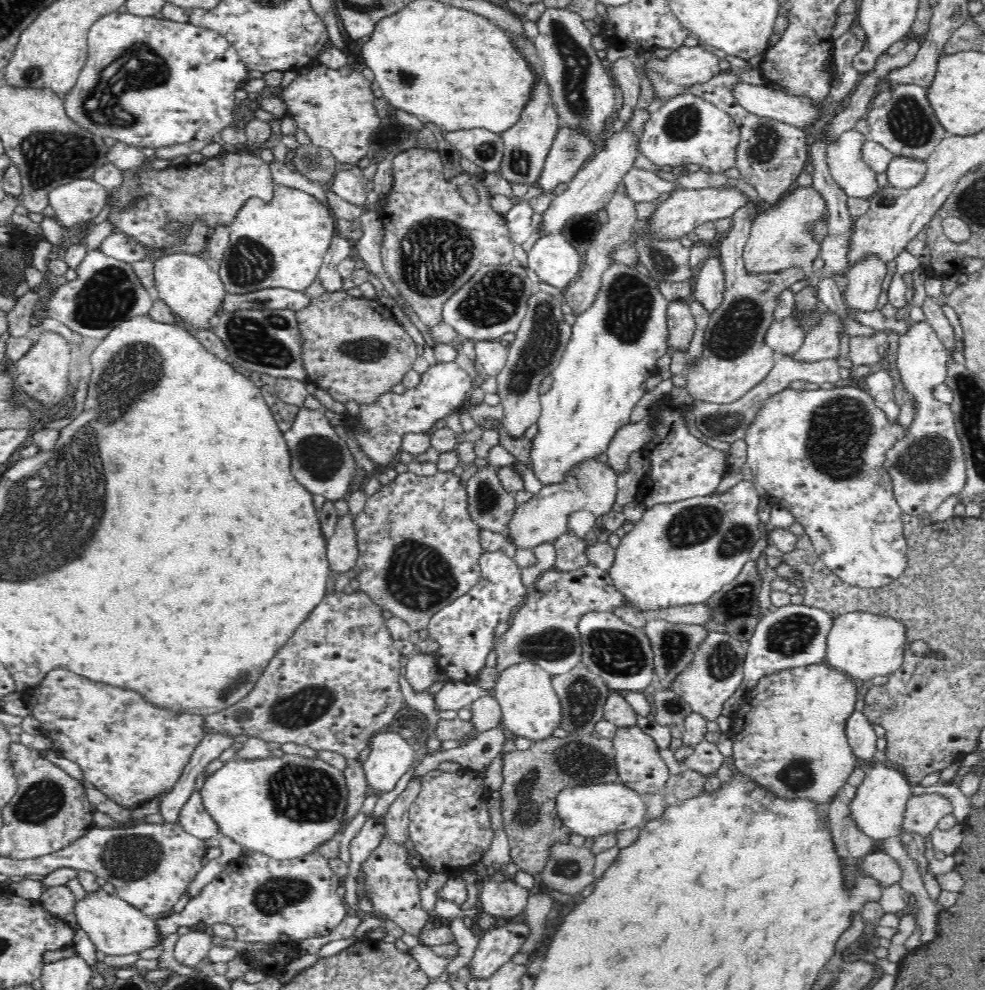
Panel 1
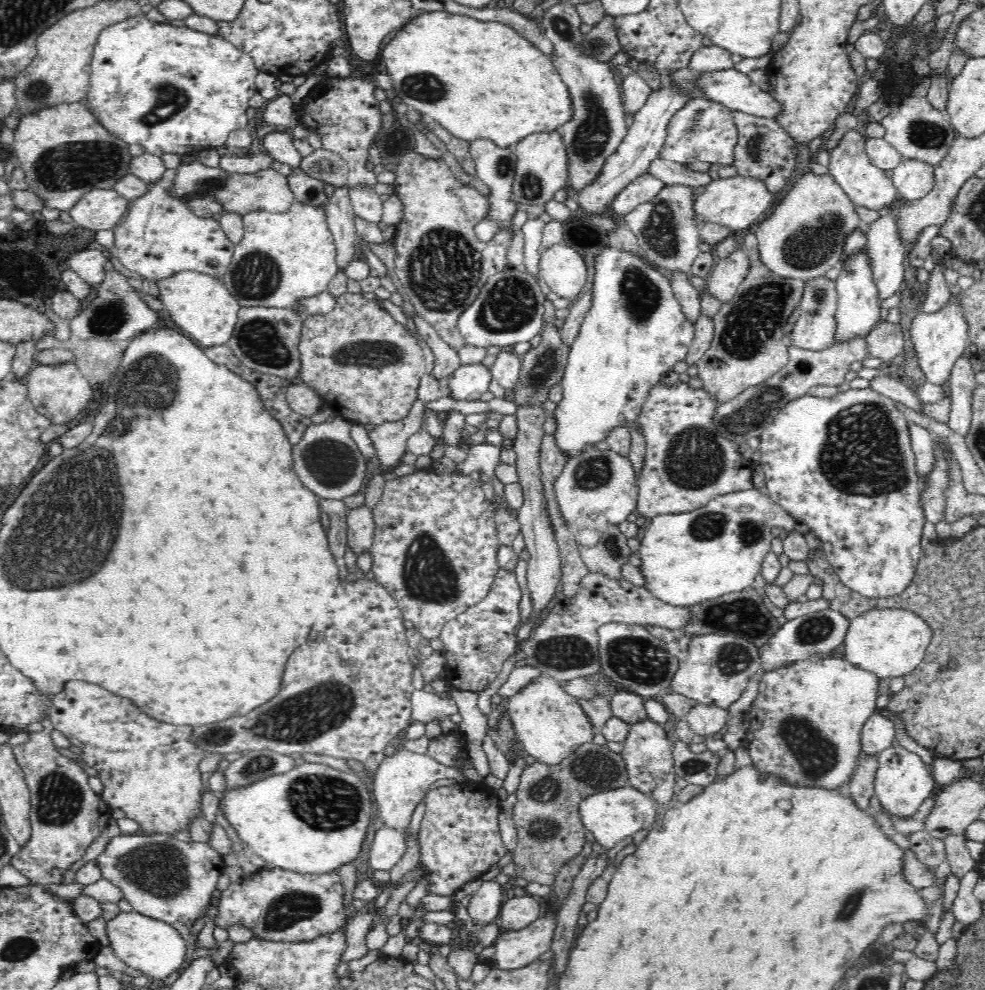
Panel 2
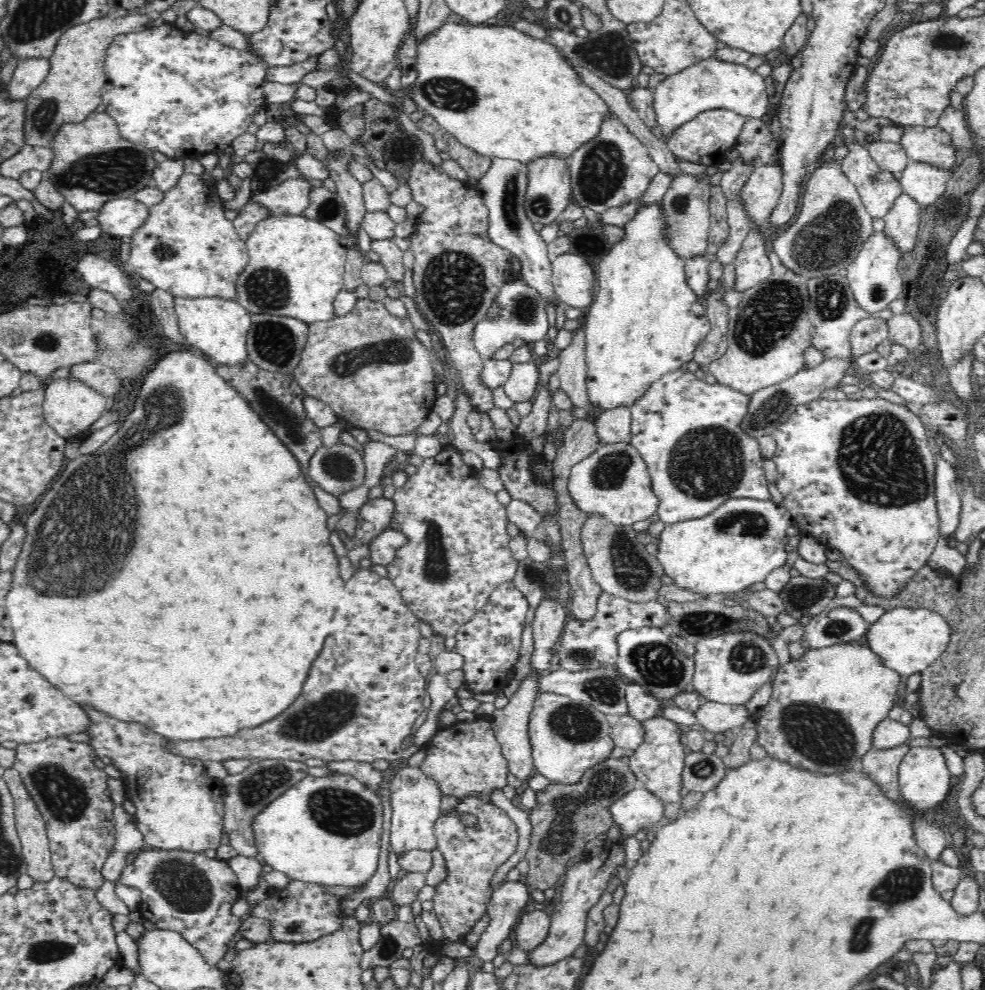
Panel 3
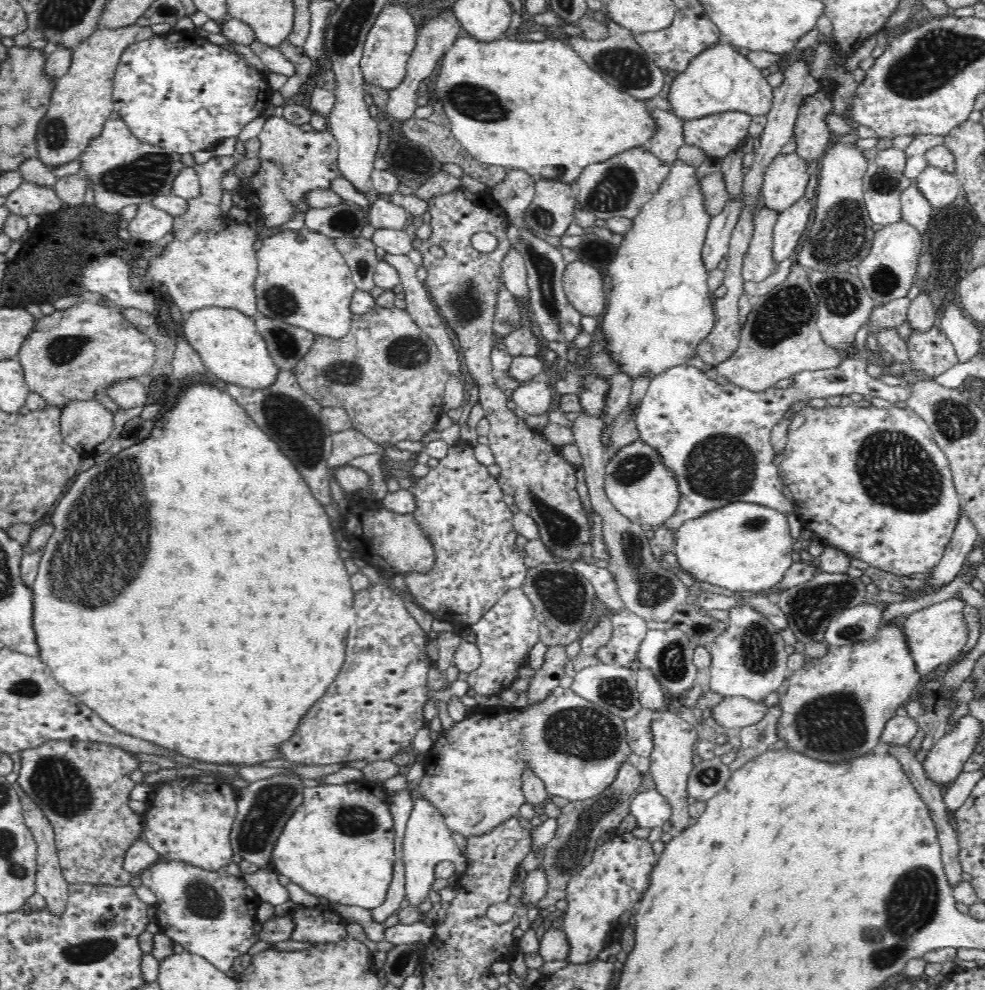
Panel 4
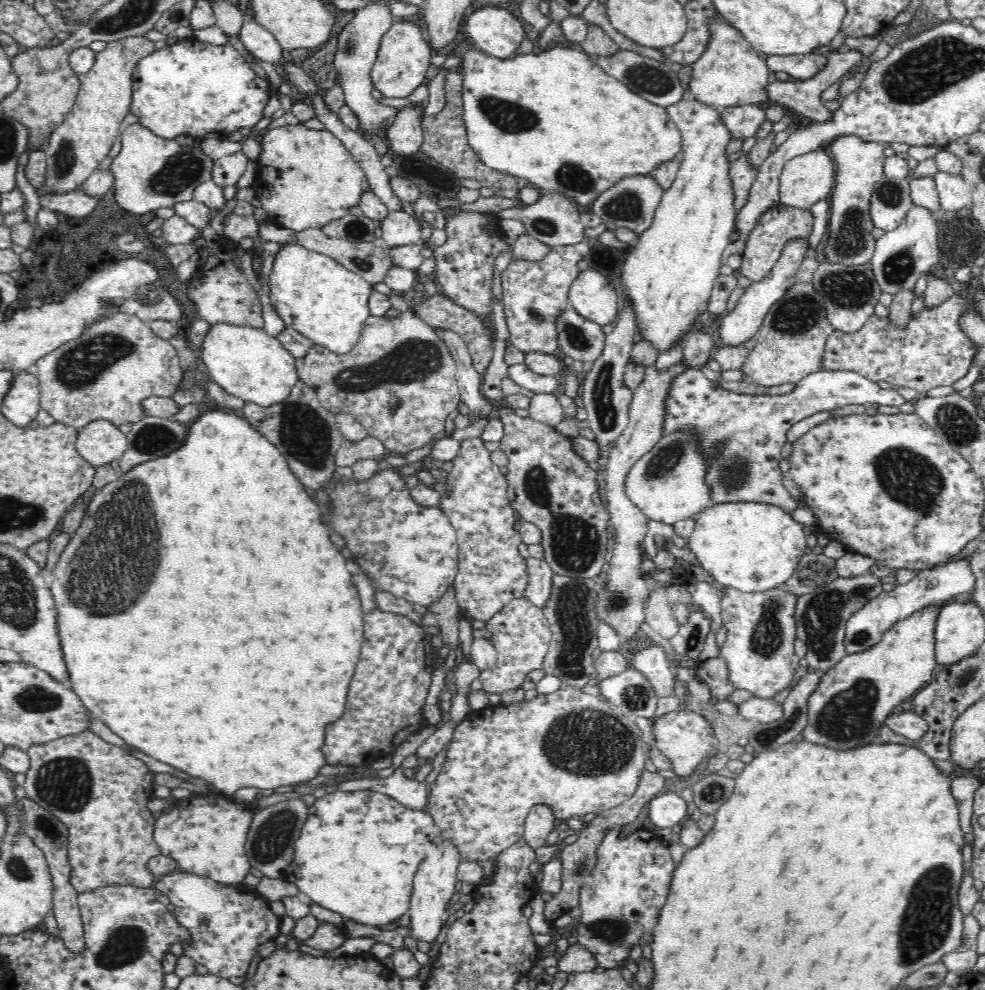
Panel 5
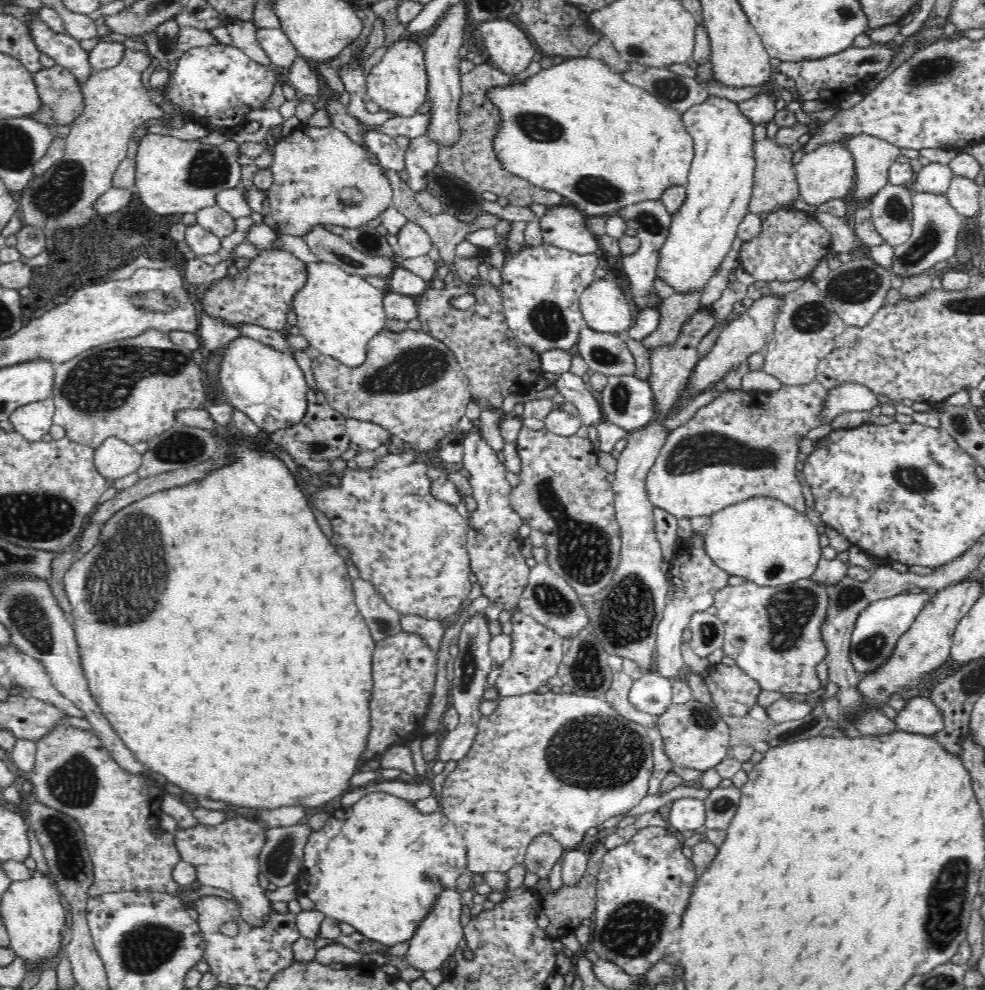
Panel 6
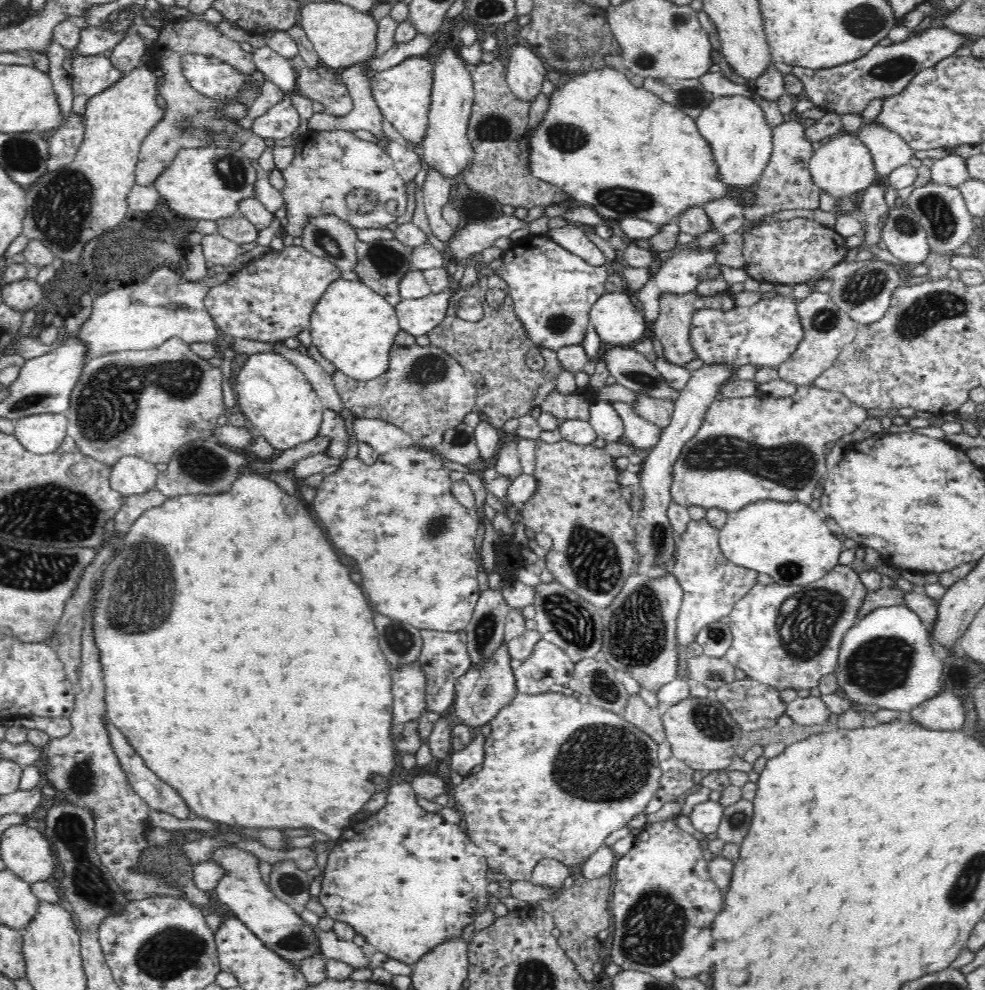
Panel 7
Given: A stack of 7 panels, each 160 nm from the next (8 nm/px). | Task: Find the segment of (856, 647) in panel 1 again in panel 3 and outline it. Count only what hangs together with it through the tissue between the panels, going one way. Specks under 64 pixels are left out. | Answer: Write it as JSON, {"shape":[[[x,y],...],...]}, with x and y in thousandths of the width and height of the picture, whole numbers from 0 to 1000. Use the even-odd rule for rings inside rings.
{"shape":[[[910,613],[902,615],[889,628],[880,632],[874,648],[886,659],[895,674],[922,685],[946,673],[957,662],[963,647],[963,632],[953,620],[938,614]]]}

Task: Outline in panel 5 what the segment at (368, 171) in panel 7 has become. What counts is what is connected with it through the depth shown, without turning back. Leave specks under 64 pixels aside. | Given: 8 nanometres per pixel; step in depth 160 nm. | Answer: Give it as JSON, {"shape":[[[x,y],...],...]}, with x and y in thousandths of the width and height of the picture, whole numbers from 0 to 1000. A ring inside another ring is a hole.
{"shape":[[[292,125],[274,129],[264,141],[265,152],[263,172],[260,174],[260,183],[255,190],[259,192],[264,201],[264,207],[272,219],[280,222],[280,226],[294,232],[326,230],[341,220],[347,220],[354,212],[363,207],[365,194],[376,192],[372,177],[361,164],[357,155],[333,130],[315,131],[305,125]]]}

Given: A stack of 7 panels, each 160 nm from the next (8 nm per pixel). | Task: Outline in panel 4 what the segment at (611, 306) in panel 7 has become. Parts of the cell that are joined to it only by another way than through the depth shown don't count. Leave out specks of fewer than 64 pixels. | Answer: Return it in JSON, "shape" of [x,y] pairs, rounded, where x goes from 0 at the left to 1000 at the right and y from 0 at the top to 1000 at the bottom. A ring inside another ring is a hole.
{"shape":[[[583,263],[574,269],[570,288],[579,307],[595,320],[608,320],[615,298],[610,277],[603,269]]]}

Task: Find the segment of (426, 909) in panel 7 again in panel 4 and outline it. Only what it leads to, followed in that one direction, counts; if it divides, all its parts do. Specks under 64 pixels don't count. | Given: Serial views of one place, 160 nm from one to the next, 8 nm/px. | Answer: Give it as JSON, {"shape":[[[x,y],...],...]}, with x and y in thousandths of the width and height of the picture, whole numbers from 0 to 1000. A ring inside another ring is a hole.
{"shape":[[[376,787],[359,788],[350,792],[329,791],[328,794],[324,792],[320,795],[313,794],[313,796],[309,796],[309,808],[307,808],[307,812],[294,821],[294,824],[286,834],[284,842],[277,851],[274,860],[275,874],[282,883],[292,886],[295,891],[303,893],[303,895],[306,895],[312,901],[320,905],[327,905],[332,911],[365,915],[376,919],[388,914],[390,909],[392,909],[396,891],[398,891],[400,869],[402,869],[400,862],[400,828],[394,815],[395,806],[394,800]]]}

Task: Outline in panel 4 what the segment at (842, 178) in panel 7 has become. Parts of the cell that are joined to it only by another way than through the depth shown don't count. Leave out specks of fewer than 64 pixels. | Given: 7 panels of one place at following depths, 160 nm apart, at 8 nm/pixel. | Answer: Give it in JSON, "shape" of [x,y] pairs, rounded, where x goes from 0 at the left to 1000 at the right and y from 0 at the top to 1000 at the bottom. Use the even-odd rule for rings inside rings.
{"shape":[[[790,156],[774,184],[774,204],[777,212],[792,215],[812,198],[816,198],[822,177],[820,164],[808,156]]]}

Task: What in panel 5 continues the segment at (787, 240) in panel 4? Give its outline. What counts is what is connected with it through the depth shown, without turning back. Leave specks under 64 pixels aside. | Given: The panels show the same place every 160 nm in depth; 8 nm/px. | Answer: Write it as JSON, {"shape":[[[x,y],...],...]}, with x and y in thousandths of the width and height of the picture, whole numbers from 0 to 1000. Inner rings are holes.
{"shape":[[[802,239],[796,246],[788,267],[783,270],[780,277],[776,278],[771,284],[764,285],[747,306],[743,315],[733,321],[731,327],[731,341],[739,348],[750,348],[762,343],[763,337],[772,331],[774,321],[778,319],[780,310],[790,303],[808,285],[807,276],[812,267],[818,262],[818,255],[821,253],[822,244],[818,239]]]}

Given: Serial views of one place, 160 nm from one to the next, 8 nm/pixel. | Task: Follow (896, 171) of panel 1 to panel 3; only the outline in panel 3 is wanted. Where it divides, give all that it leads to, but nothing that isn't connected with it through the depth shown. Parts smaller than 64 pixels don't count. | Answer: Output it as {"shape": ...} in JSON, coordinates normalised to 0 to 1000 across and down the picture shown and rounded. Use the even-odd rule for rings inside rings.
{"shape":[[[924,162],[914,173],[912,185],[918,197],[926,200],[934,210],[944,208],[958,196],[962,186],[960,171]]]}

